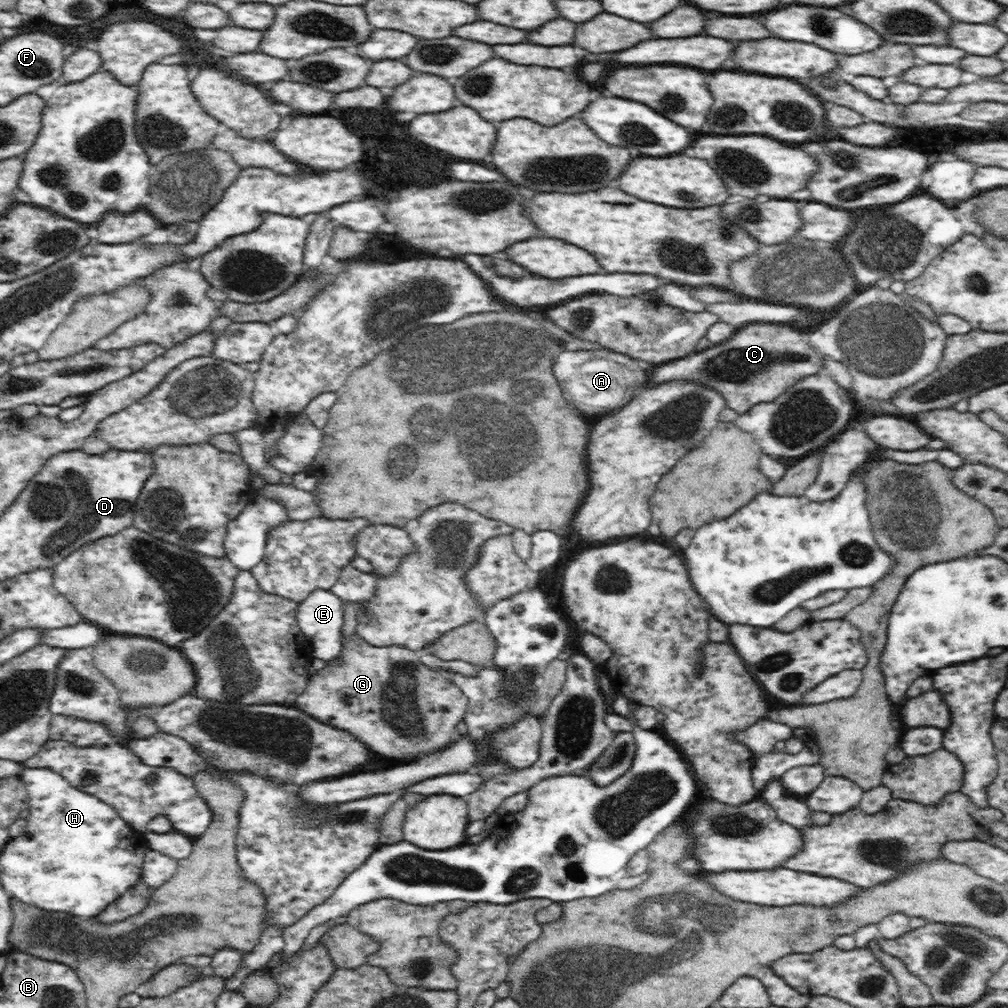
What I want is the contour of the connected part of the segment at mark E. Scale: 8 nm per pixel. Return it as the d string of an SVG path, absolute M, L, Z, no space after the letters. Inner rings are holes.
M331 589L312 591L306 600L299 603L297 620L303 637L307 639L309 653L312 658L330 661L341 656L345 642L344 633L344 607L343 600L336 596Z

